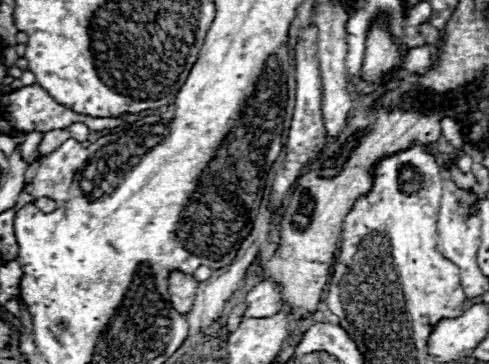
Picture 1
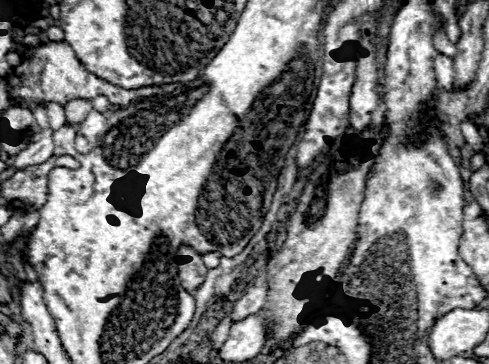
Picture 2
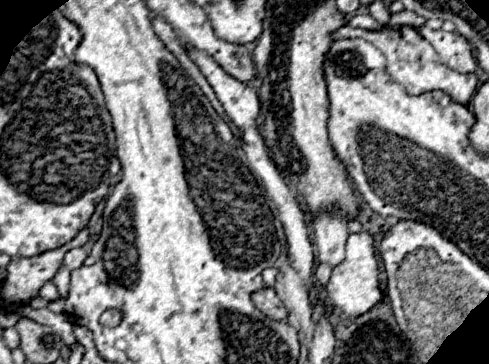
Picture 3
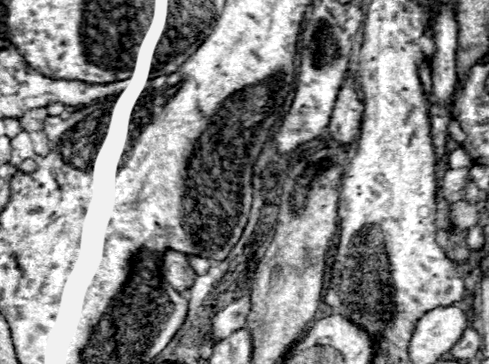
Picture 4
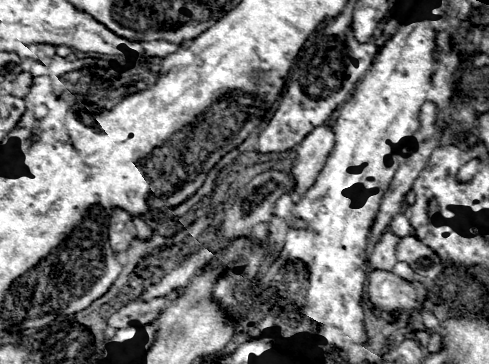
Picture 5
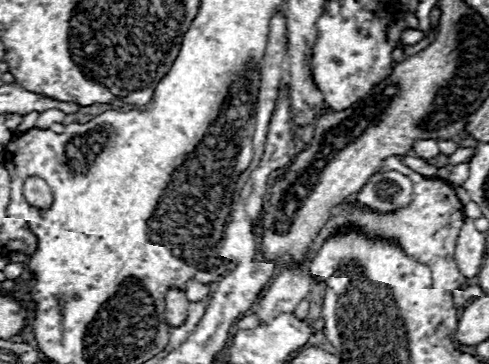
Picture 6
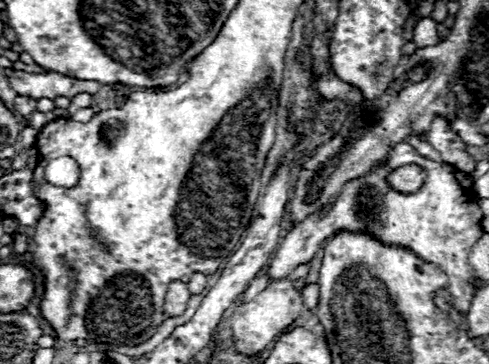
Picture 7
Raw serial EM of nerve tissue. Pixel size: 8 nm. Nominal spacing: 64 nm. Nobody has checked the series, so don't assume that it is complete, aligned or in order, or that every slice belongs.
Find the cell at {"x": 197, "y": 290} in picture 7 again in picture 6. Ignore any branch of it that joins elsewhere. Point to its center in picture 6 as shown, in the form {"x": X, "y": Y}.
{"x": 197, "y": 291}

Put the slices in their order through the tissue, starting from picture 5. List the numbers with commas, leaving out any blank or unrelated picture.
5, 4, 2, 1, 3, 6, 7

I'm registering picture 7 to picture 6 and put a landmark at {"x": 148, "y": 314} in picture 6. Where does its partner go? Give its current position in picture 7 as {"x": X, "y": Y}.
{"x": 146, "y": 299}

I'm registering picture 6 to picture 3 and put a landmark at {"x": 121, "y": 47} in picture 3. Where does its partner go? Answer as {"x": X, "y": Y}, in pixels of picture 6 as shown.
{"x": 231, "y": 7}

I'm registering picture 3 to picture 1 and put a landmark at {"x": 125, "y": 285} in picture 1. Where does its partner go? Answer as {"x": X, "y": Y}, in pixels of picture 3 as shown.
{"x": 219, "y": 334}

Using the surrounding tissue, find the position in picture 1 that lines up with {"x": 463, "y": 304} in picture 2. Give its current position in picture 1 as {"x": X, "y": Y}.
{"x": 449, "y": 308}

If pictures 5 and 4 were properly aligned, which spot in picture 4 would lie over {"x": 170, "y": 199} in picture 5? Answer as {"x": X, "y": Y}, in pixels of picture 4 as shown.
{"x": 227, "y": 227}

